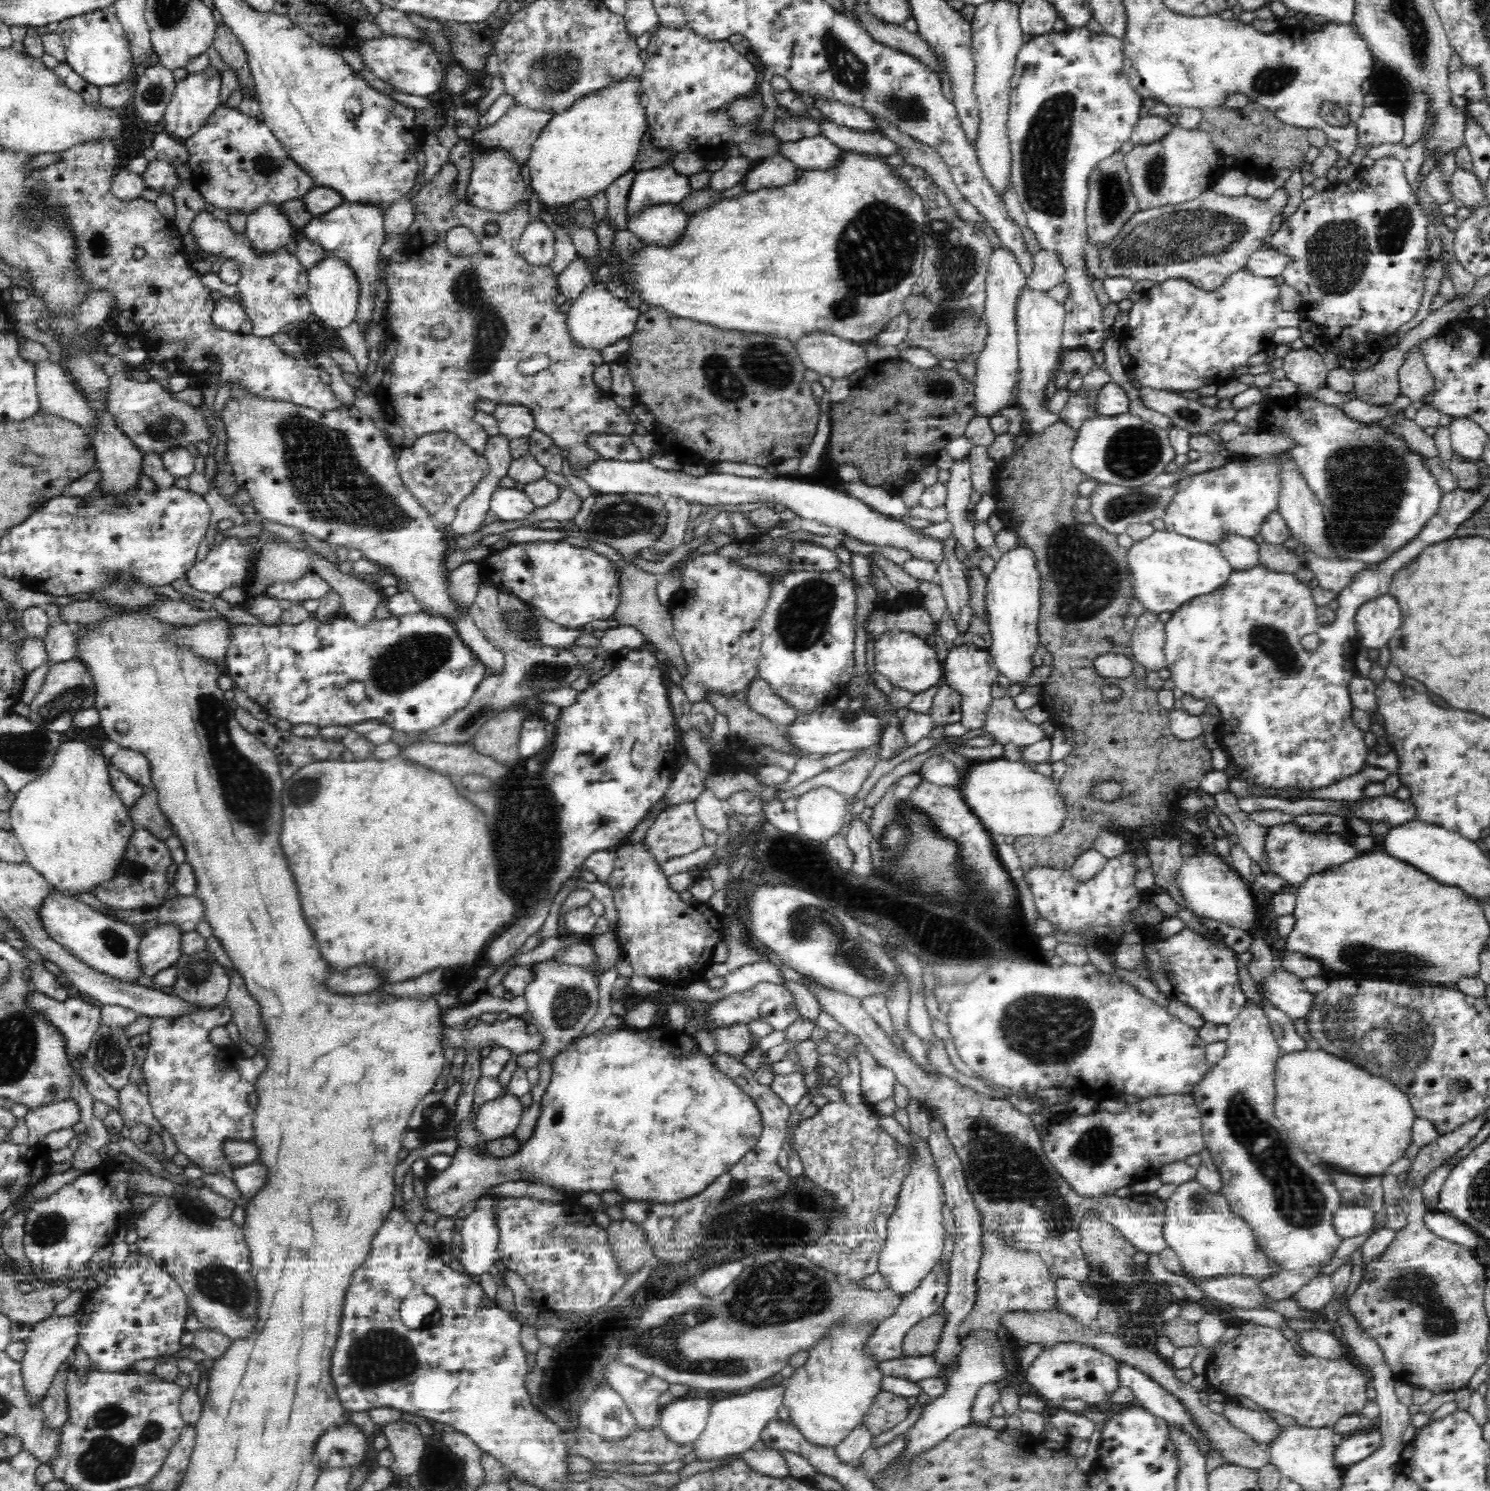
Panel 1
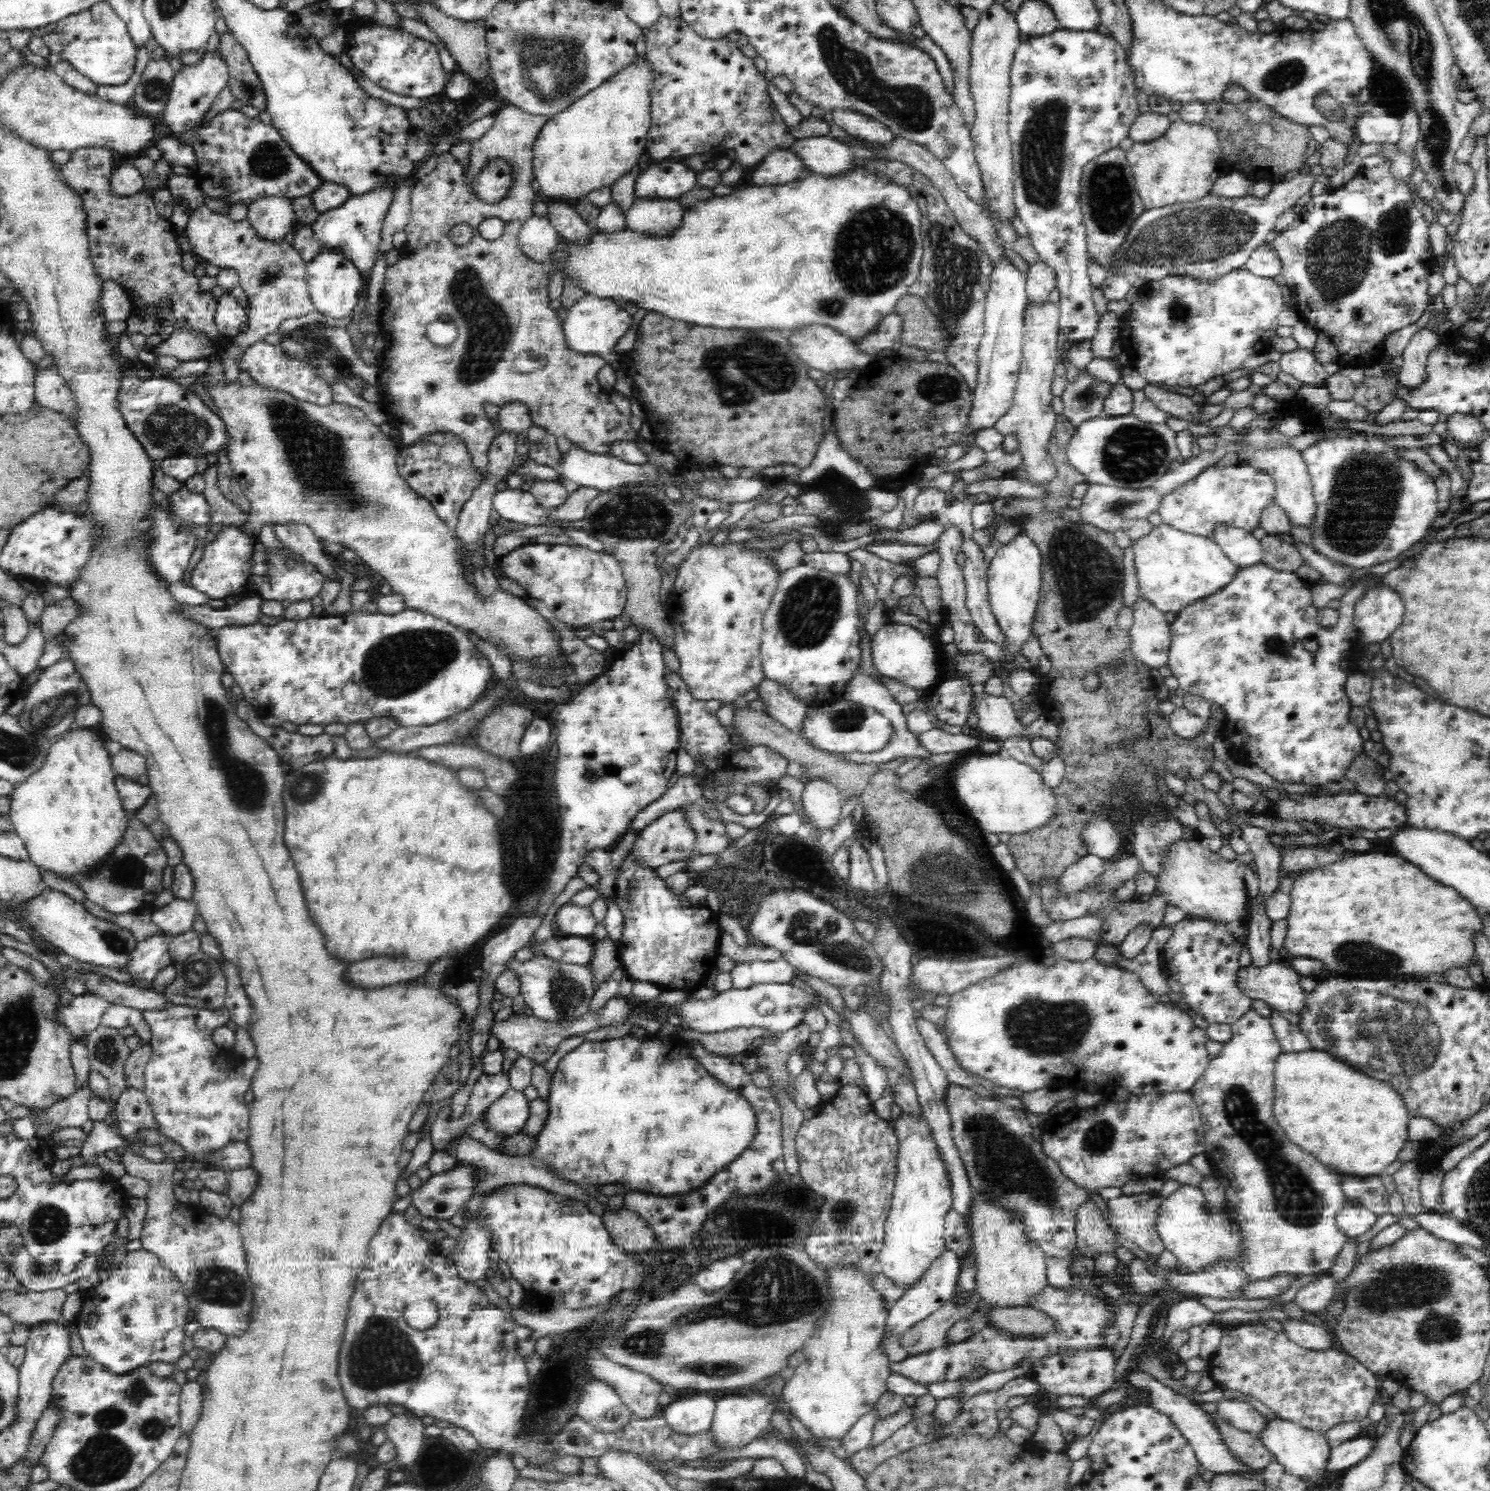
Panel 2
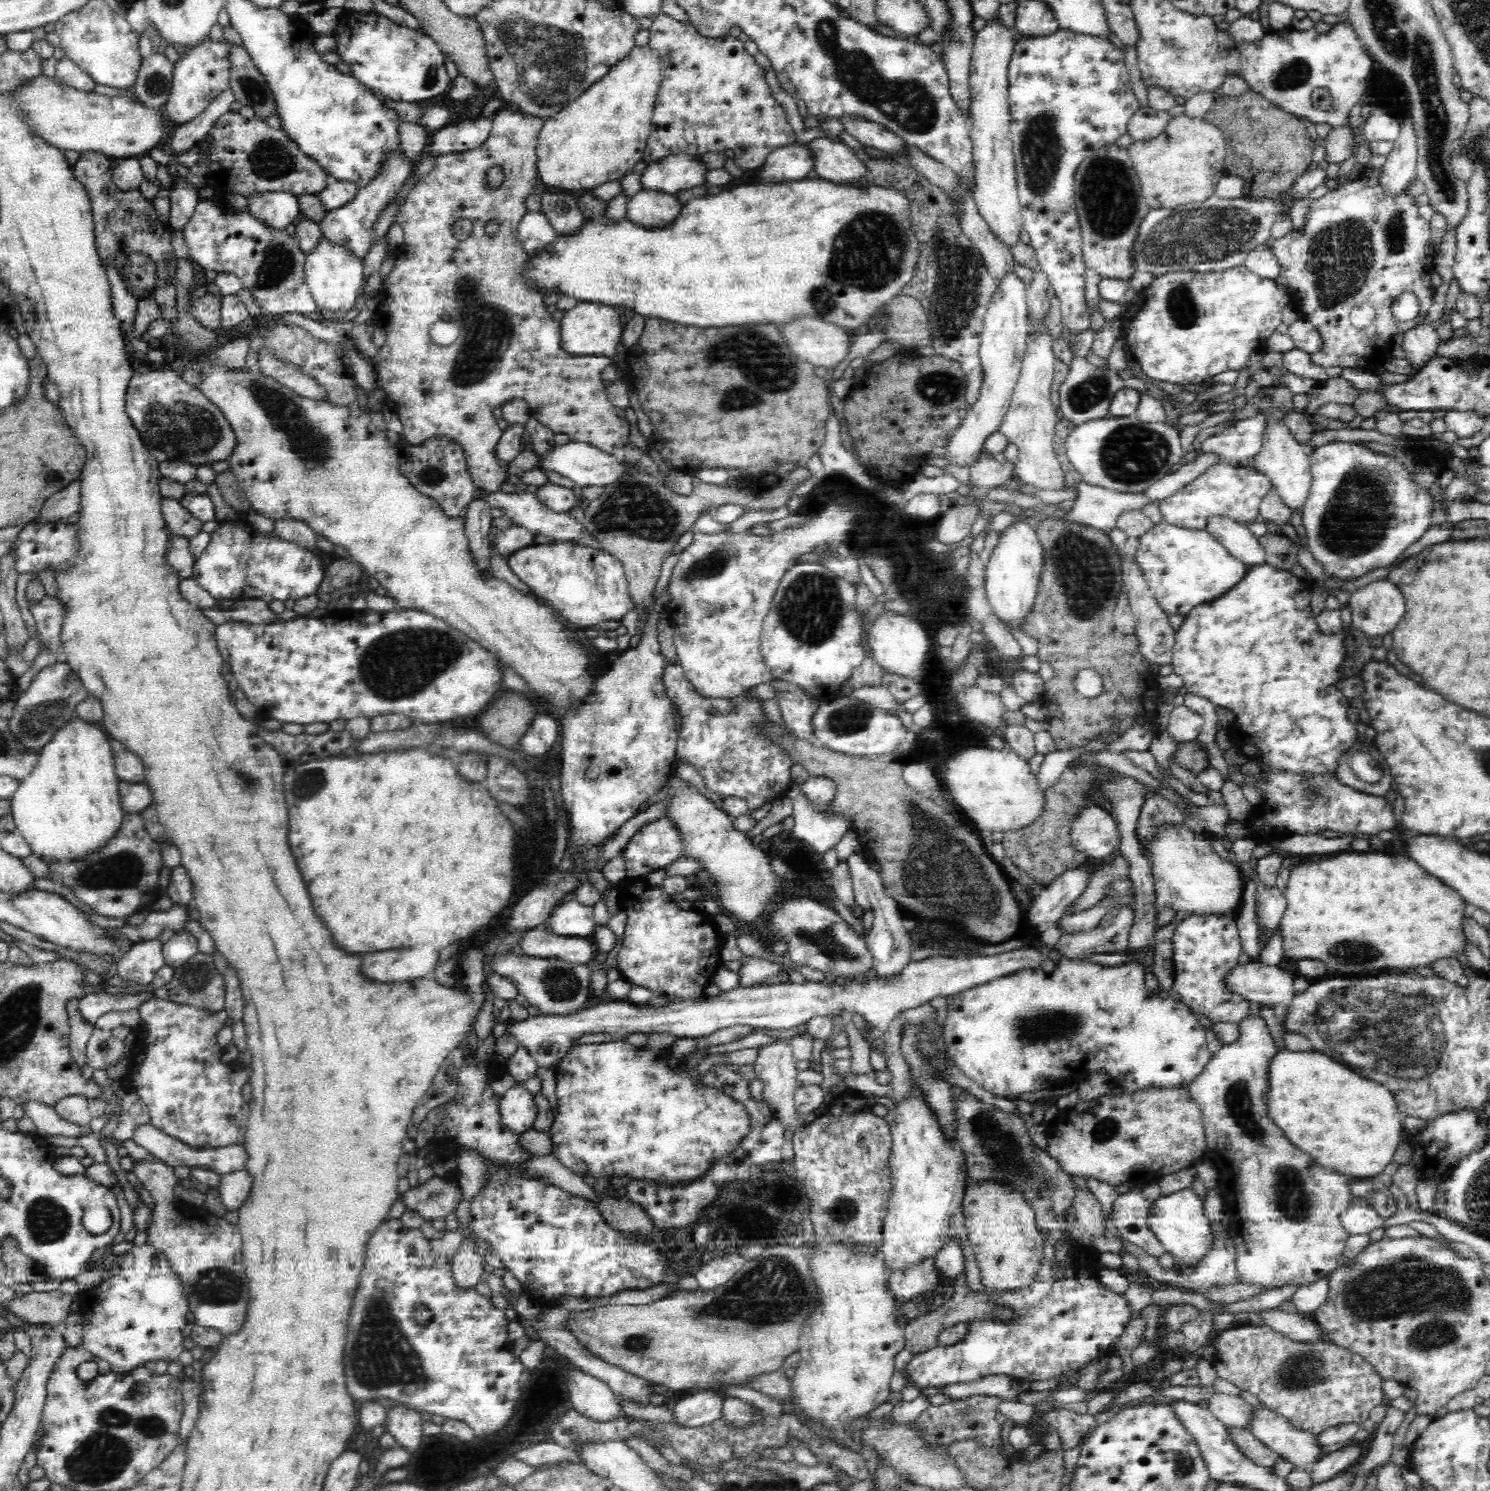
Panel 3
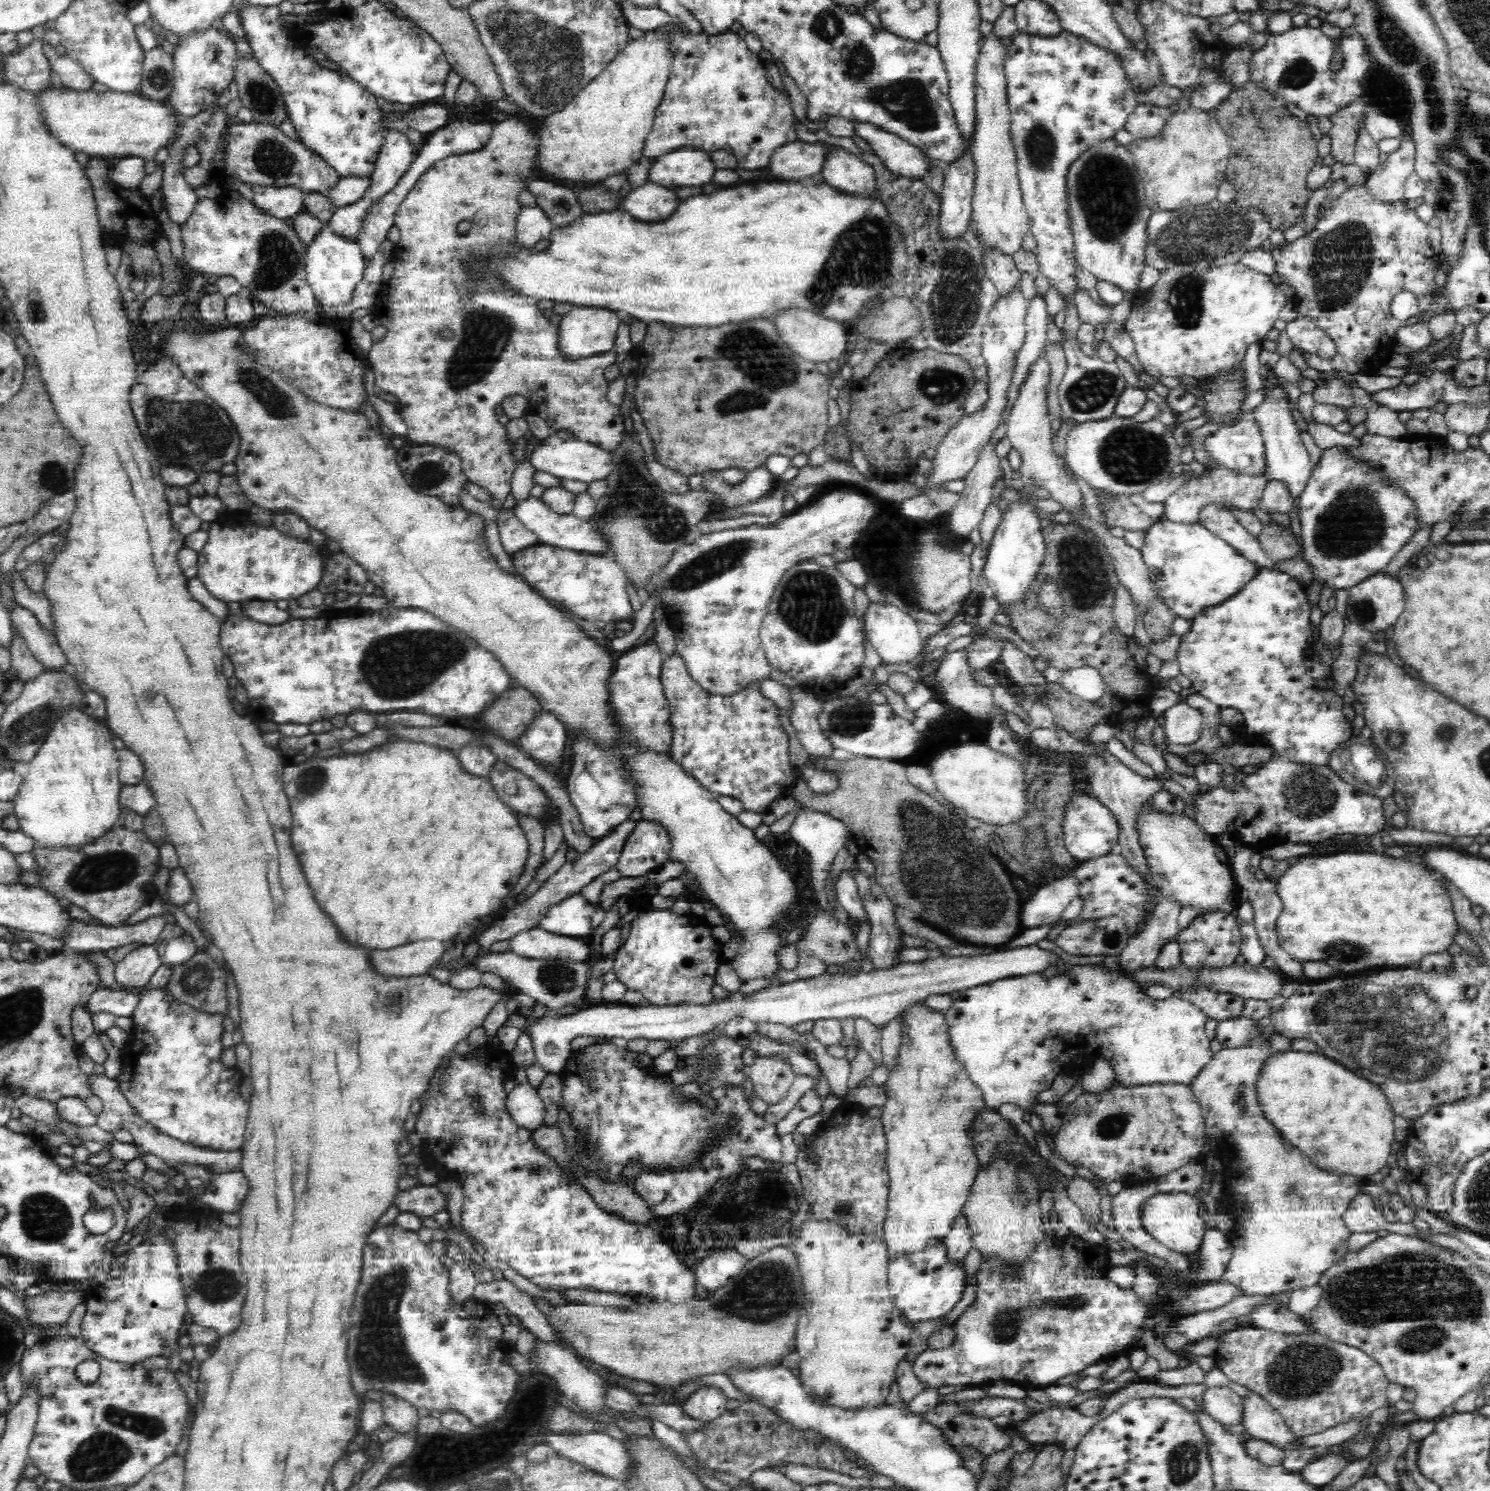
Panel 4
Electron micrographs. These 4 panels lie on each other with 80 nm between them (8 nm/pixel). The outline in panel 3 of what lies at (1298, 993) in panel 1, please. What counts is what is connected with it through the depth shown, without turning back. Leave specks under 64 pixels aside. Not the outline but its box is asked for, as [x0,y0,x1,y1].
[1225,960,1297,1008]

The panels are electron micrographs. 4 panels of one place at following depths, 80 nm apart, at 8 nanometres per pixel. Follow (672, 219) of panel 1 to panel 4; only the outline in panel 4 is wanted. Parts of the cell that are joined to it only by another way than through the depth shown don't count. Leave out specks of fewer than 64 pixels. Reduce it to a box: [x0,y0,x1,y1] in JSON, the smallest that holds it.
[622,181,679,223]

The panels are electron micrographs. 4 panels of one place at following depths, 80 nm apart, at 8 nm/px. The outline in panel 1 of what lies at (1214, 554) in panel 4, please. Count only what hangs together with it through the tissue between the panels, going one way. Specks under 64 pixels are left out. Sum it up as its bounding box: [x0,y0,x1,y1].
[1126,530,1234,615]

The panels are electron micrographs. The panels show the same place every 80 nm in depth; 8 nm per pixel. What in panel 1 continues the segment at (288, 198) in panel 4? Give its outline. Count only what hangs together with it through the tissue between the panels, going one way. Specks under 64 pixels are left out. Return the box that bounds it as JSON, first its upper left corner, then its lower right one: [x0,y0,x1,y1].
[246,204,292,253]

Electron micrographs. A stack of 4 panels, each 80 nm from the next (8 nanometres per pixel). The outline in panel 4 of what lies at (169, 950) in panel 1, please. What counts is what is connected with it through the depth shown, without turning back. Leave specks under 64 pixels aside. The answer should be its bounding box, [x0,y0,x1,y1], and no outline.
[115,944,161,991]

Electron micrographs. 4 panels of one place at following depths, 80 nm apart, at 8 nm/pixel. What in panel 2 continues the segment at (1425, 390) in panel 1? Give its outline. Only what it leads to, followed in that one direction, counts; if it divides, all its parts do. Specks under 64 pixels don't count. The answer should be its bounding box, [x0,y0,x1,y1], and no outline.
[1397,328,1439,392]

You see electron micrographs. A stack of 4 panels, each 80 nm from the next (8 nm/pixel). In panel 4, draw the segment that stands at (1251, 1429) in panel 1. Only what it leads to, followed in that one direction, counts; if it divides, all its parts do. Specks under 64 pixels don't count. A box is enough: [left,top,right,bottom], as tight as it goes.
[1203,1388,1243,1429]

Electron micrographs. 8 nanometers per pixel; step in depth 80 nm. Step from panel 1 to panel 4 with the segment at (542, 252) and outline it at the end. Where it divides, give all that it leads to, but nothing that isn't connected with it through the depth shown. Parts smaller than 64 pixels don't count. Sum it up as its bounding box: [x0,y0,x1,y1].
[516,205,553,249]

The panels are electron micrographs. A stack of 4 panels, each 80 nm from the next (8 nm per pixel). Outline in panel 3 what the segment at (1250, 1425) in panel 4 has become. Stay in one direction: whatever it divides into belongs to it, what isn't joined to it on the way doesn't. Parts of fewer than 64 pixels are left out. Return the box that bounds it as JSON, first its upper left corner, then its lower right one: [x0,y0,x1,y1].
[1251,1406,1324,1472]

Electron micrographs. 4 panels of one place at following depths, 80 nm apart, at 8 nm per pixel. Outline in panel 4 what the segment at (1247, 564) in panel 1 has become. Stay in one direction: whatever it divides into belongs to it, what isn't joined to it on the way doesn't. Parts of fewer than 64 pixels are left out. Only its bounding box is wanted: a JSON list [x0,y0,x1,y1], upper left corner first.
[1199,505,1275,568]

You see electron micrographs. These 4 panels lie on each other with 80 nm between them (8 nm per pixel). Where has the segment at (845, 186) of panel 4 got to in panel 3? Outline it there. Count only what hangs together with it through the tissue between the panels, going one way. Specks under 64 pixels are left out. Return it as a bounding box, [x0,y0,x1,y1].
[800,136,866,184]

